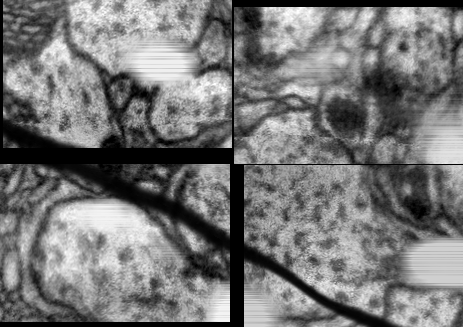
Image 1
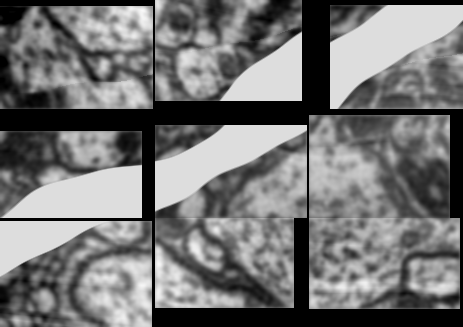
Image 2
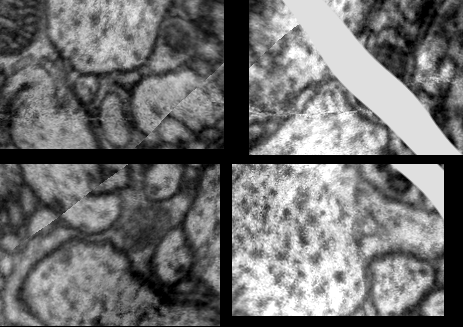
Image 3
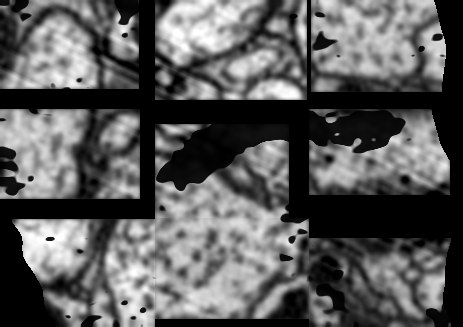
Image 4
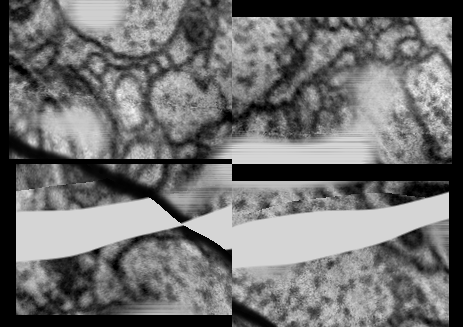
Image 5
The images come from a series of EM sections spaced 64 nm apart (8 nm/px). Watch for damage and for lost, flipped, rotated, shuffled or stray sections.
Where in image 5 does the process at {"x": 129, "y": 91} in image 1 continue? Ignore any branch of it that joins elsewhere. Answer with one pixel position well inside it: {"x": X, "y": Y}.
{"x": 98, "y": 64}

